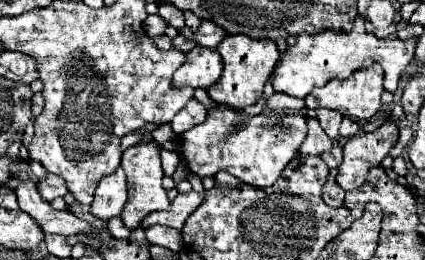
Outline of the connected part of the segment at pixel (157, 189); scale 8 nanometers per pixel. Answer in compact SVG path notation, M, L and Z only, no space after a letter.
M139 142L131 148L127 148L123 152L123 160L121 160L121 168L127 174L127 182L129 182L129 196L127 196L127 204L121 212L121 220L123 224L133 230L141 226L141 220L155 212L155 210L165 210L169 208L169 200L167 200L167 192L161 186L163 180L163 170L161 170L161 146L155 142Z

